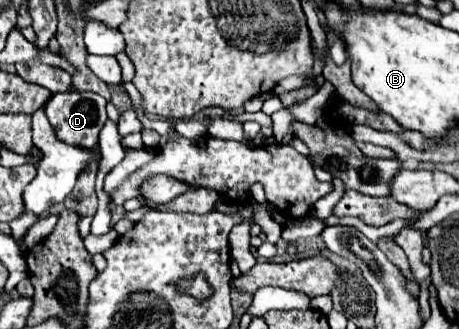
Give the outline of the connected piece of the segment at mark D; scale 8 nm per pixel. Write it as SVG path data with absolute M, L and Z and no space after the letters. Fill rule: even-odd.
M74 91L74 93L56 93L46 103L46 117L60 141L76 147L96 147L100 141L100 131L106 123L106 101L104 97L92 91Z

